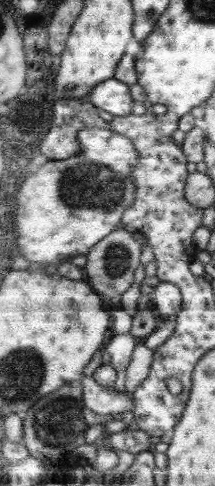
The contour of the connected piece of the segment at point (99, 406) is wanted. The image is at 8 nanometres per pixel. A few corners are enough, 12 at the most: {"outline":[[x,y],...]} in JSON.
{"outline":[[83,376],[85,407],[93,413],[132,411],[132,394]]}

